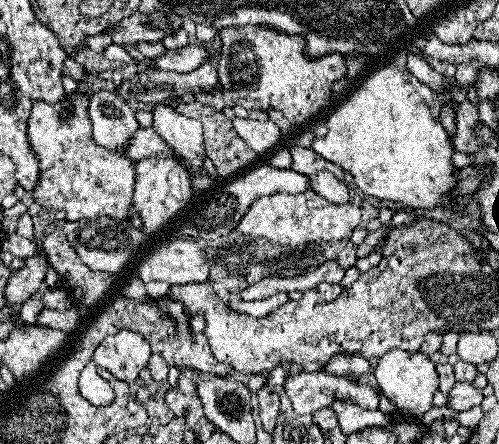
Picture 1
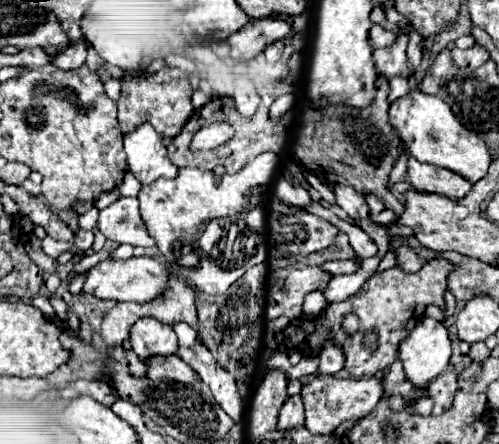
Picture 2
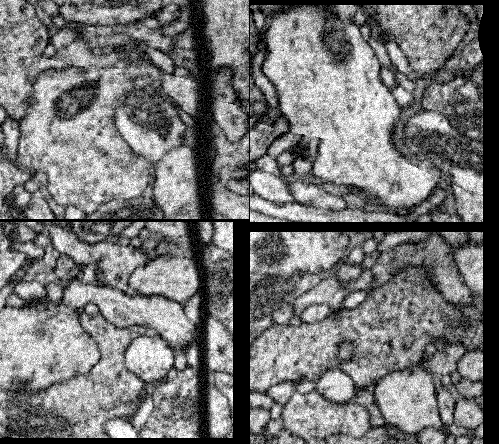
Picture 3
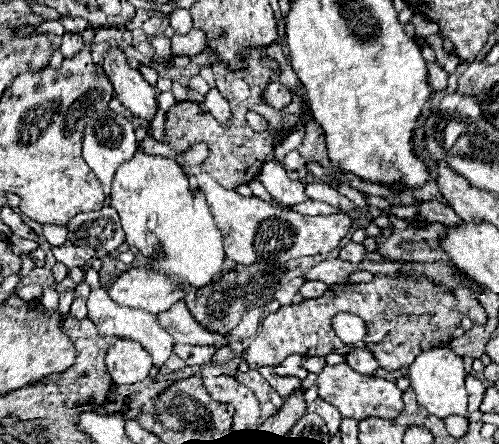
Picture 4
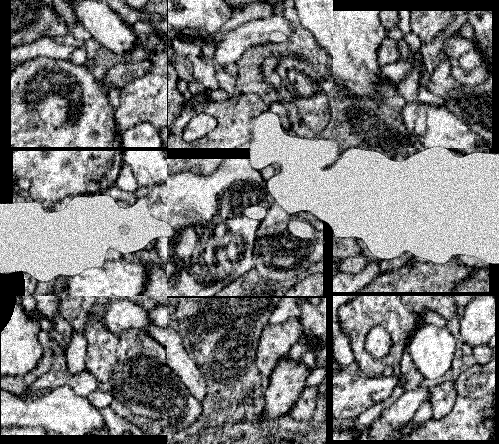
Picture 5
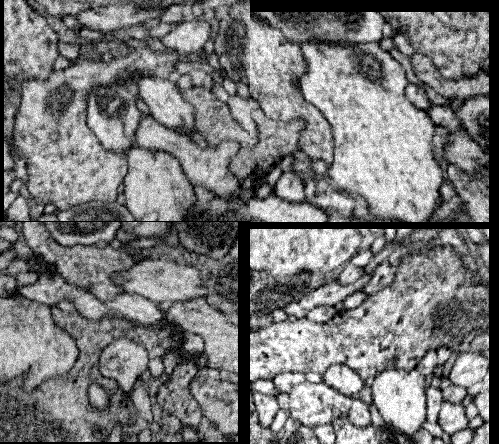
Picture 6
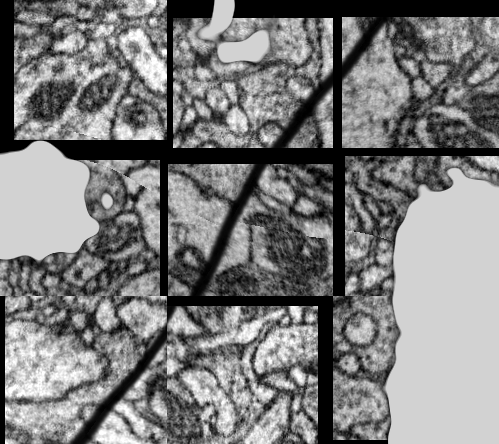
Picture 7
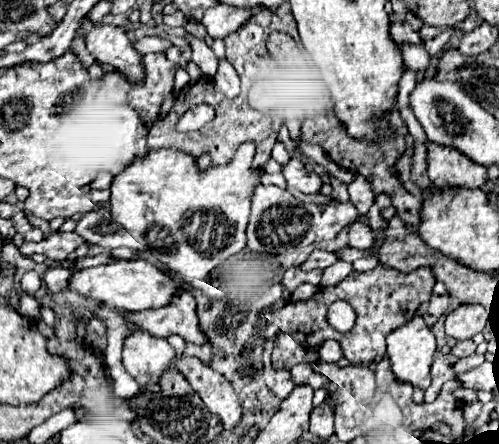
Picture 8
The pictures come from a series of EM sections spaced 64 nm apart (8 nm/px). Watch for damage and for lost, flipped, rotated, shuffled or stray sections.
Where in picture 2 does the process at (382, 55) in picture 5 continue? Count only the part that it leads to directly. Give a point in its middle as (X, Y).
(381, 38)

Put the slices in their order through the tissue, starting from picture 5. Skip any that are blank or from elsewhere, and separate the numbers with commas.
5, 2, 8, 7, 4, 3, 6, 1

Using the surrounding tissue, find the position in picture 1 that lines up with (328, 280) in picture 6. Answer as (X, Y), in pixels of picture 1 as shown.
(333, 253)

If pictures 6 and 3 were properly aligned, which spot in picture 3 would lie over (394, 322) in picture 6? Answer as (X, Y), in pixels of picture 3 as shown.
(388, 325)

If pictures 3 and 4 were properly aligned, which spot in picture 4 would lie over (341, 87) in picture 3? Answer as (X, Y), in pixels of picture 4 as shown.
(377, 84)

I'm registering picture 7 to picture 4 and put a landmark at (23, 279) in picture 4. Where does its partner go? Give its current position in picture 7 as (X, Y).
(44, 296)

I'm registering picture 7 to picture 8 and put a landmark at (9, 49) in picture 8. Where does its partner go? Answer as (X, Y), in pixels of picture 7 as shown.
(41, 40)

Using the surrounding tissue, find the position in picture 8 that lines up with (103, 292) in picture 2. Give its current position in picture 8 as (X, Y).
(83, 293)

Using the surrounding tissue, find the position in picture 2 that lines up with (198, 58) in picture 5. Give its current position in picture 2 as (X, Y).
(212, 60)

